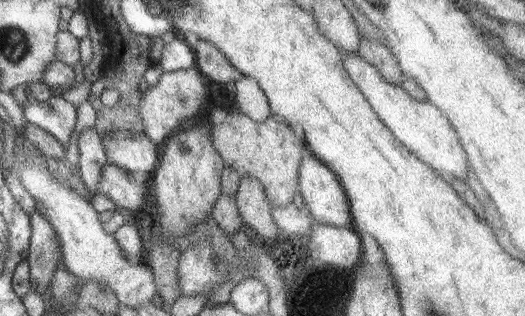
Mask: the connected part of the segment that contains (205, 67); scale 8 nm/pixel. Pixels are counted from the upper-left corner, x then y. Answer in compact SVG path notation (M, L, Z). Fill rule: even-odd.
M197 42L196 68L211 81L221 82L221 84L233 83L244 74L233 66L229 59L216 46L209 42Z

